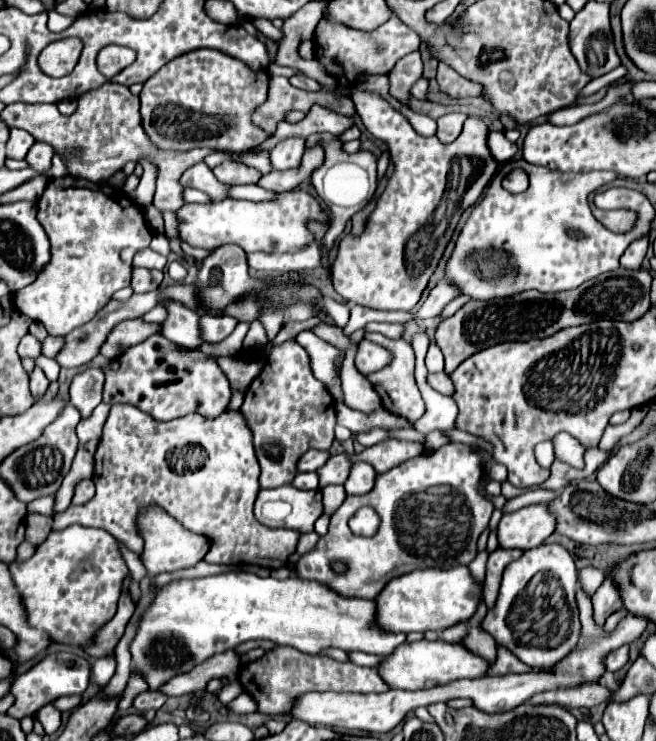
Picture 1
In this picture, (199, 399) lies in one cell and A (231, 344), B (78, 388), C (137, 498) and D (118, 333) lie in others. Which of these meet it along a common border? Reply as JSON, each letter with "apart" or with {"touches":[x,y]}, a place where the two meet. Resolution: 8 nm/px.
{"A":{"touches":[205,353]},"B":{"touches":[103,384]},"C":{"touches":[168,420]},"D":{"touches":[142,340]}}

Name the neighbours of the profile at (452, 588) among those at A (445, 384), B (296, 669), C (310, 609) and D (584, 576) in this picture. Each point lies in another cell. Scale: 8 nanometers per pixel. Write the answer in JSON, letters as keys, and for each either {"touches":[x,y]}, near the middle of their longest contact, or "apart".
{"A":"apart","B":"apart","C":{"touches":[379,627]},"D":"apart"}

